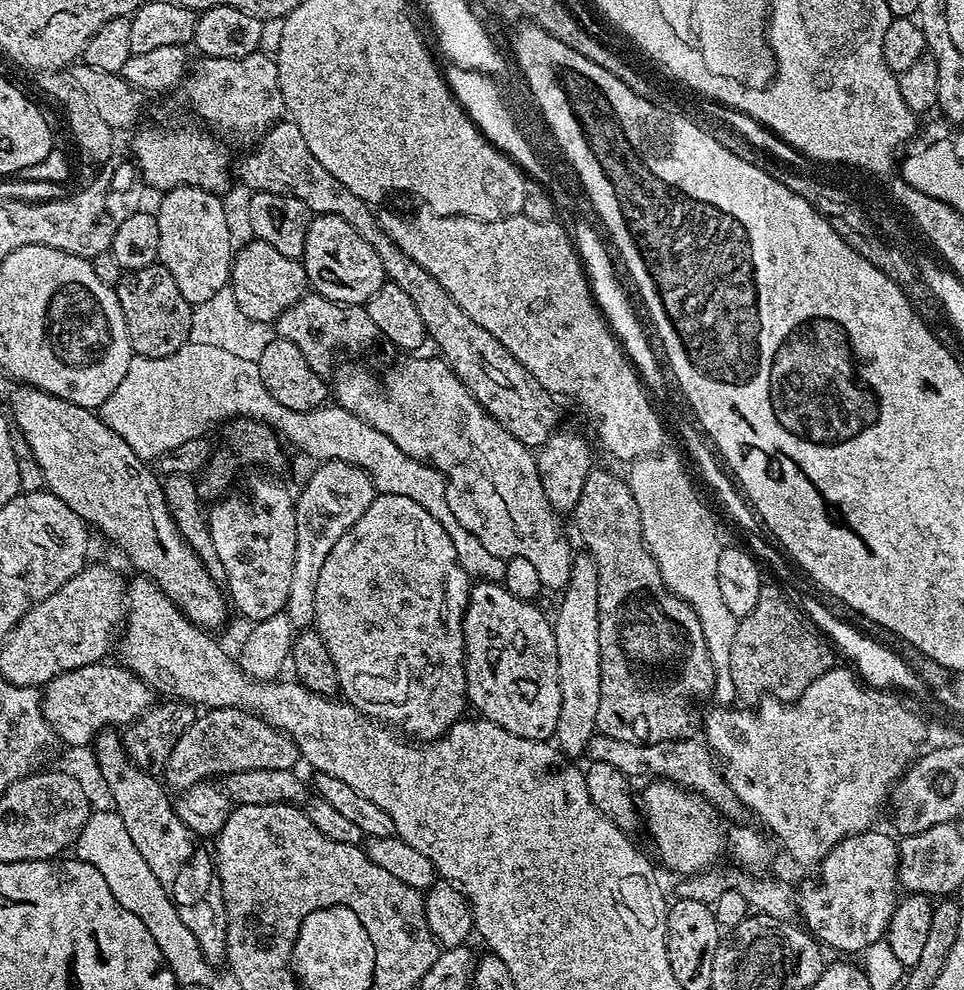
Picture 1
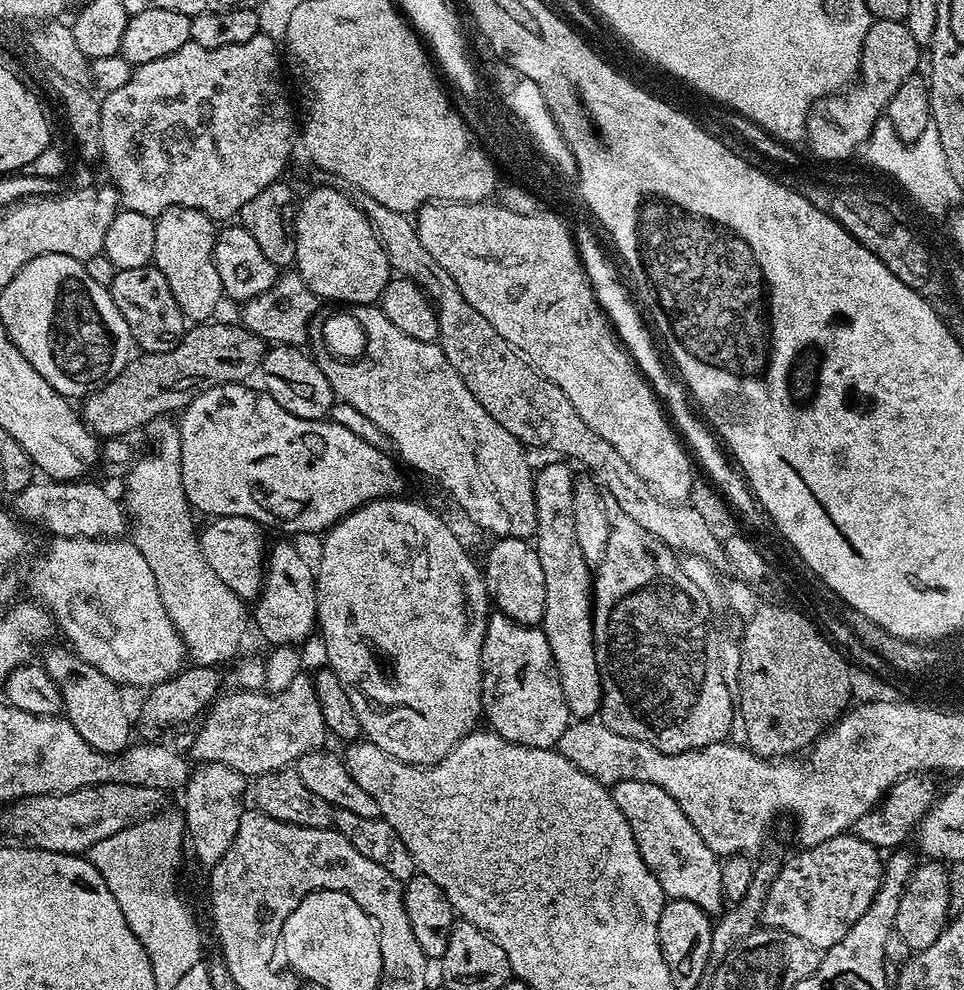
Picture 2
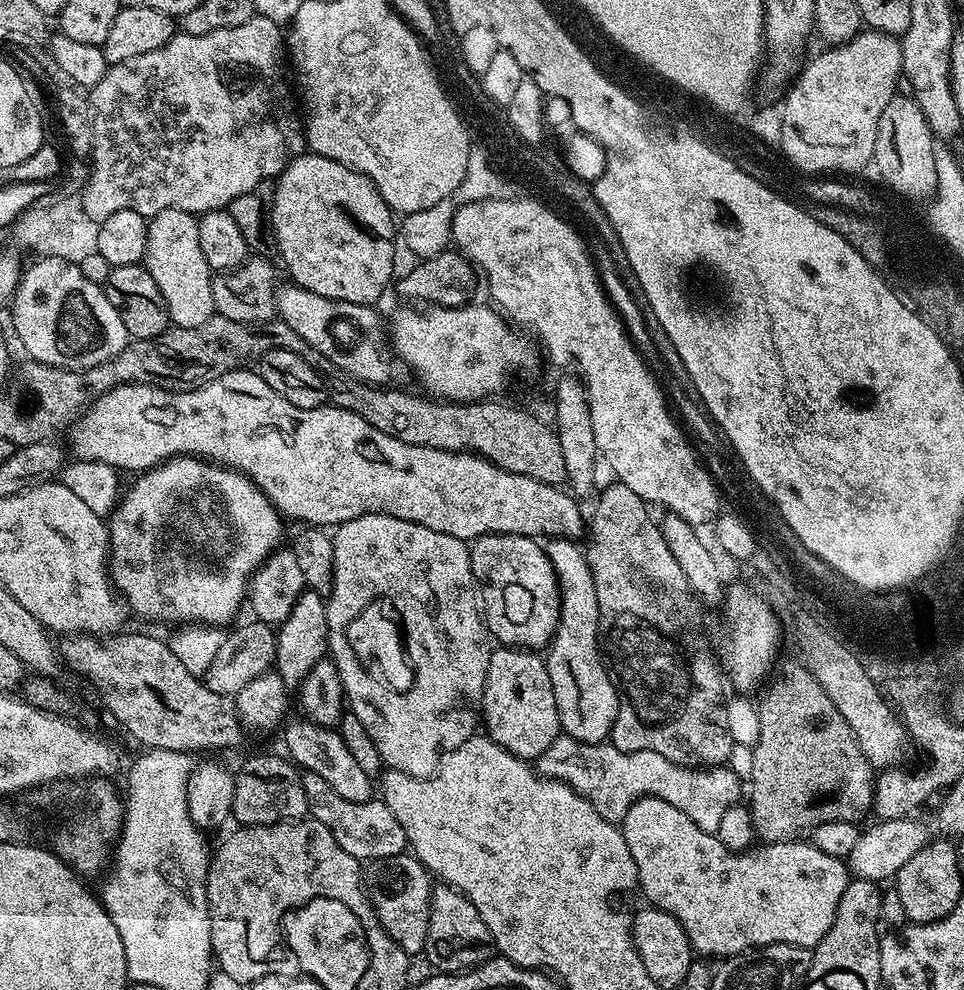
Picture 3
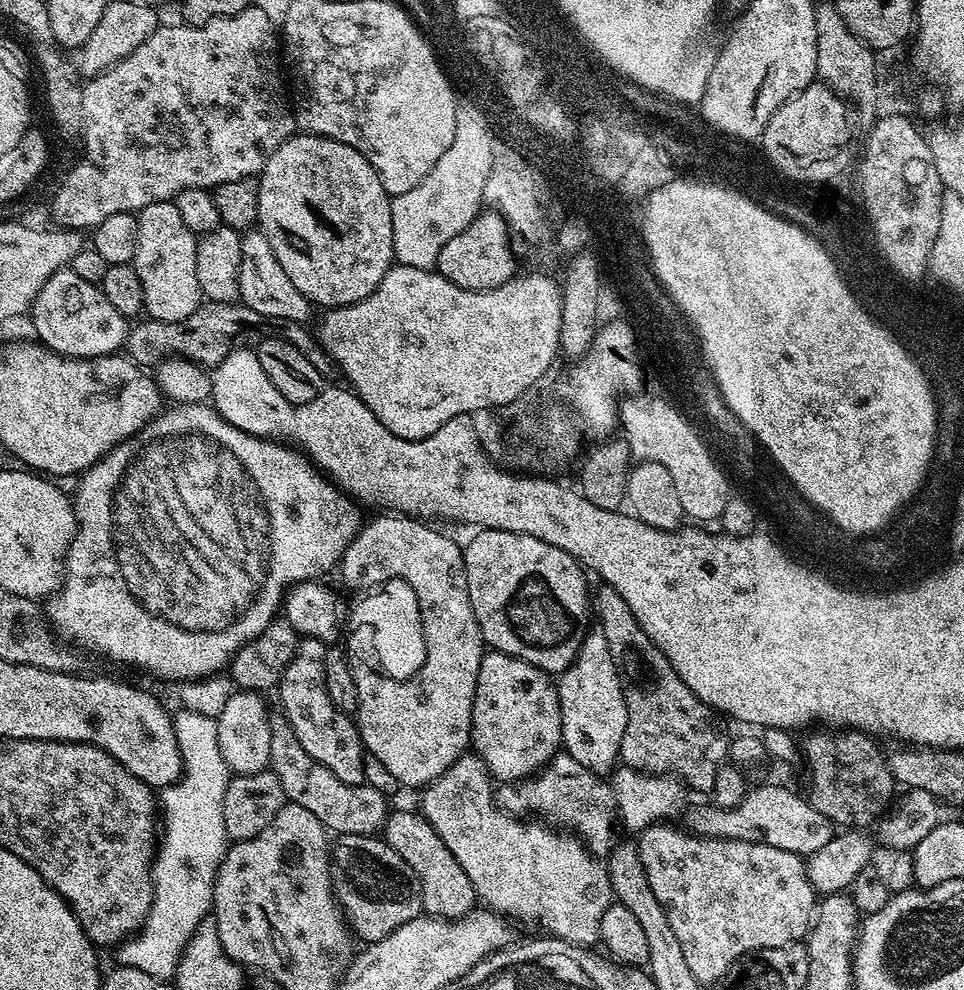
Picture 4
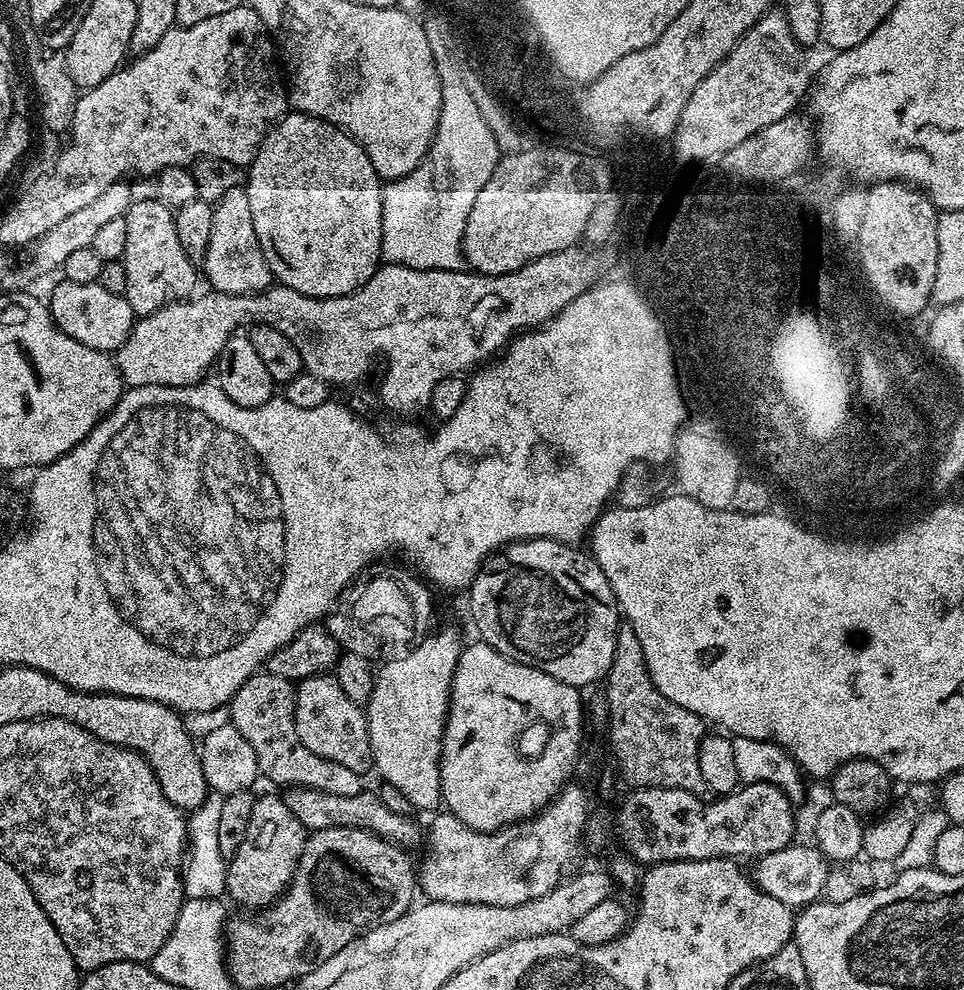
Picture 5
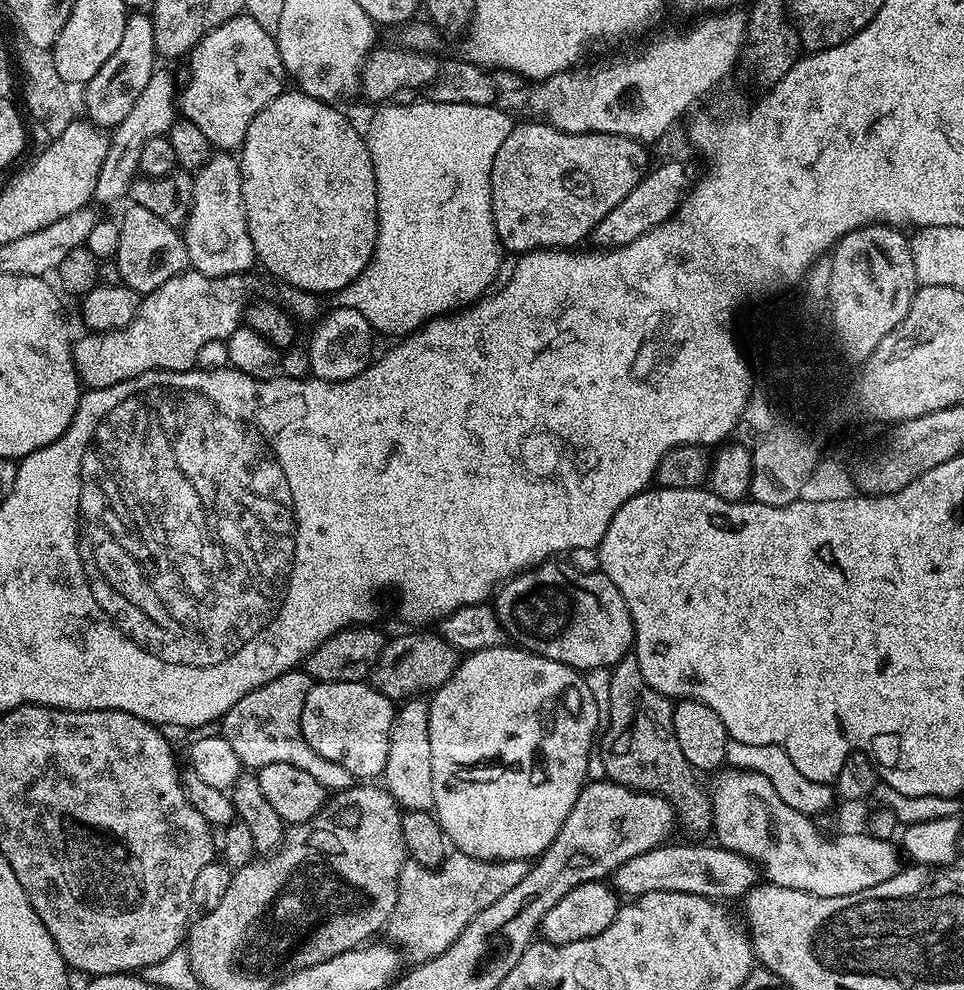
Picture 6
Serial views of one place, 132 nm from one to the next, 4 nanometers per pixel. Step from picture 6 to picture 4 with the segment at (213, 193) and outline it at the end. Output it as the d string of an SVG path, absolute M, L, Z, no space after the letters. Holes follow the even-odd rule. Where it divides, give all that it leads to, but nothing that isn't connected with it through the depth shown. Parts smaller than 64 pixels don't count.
M248 230L240 237L240 269L238 270L239 303L257 317L269 316L272 320L283 322L304 322L314 311L313 305L300 293L298 286L290 282L286 270L282 270L278 258L274 258L274 250L270 250L270 242L259 230Z

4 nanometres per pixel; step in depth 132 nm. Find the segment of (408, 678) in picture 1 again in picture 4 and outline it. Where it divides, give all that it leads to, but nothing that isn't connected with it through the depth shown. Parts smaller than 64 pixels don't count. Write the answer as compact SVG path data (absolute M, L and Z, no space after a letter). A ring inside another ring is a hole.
M380 514L377 520L369 524L367 521L361 527L338 565L341 578L352 588L364 587L368 590L374 582L405 580L414 594L418 594L426 638L426 658L420 669L408 680L386 678L362 663L357 663L352 670L354 686L358 690L354 719L367 755L378 758L378 762L382 762L382 766L386 766L386 770L390 770L390 774L394 774L405 789L415 790L423 789L443 776L454 761L469 751L478 670L486 651L482 630L474 618L474 606L470 606L461 545L456 545L450 537L443 536L428 524L431 523L403 514Z

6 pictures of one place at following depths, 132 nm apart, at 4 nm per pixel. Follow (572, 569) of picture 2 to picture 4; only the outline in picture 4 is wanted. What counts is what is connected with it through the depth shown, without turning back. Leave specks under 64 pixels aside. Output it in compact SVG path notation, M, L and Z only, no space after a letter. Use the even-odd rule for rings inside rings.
M592 630L585 636L576 655L576 661L565 672L559 673L556 693L560 699L563 751L572 756L574 762L582 762L582 766L586 766L596 775L607 777L617 767L620 760L622 734L626 734L628 711L620 672L610 654L610 646L606 642L603 632Z

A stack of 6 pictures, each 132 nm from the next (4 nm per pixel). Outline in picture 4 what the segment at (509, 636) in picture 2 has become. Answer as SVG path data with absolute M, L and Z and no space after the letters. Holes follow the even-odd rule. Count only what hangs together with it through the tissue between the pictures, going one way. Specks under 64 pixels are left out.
M485 651L474 694L470 748L497 781L523 782L535 776L562 748L560 699L553 677L517 656Z

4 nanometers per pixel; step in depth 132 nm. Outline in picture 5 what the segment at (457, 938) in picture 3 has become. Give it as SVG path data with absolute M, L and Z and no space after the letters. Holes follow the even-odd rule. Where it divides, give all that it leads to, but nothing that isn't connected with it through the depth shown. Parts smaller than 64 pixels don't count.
M289 788L283 793L284 805L302 822L309 833L330 830L331 828L361 828L388 840L391 844L398 844L405 850L412 850L416 843L421 843L422 828L415 824L412 816L394 814L386 802L375 791L365 790L358 794L342 796L340 794L326 794L322 790L313 788Z

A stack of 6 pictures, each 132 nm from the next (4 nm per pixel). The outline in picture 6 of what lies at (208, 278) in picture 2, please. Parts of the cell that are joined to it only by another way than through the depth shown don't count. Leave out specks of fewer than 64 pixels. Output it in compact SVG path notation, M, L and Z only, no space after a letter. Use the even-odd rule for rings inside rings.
M132 204L125 210L124 216L119 217L119 221L120 241L115 260L118 262L118 270L122 270L123 284L128 288L141 294L153 292L158 290L164 282L170 282L170 278L174 278L189 267L188 251L184 245L183 235L177 229L166 226L166 222L162 222L162 218L158 218L158 214L150 214L150 210L146 210L140 204Z

